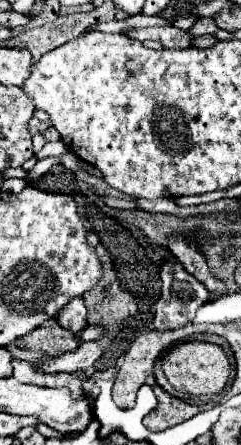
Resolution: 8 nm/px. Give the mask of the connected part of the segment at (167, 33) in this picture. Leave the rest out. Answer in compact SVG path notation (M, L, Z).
M167 26L167 28L133 28L133 30L125 30L125 36L129 36L131 40L157 40L167 48L185 48L191 46L193 36L189 36L187 30L175 28L175 26Z

